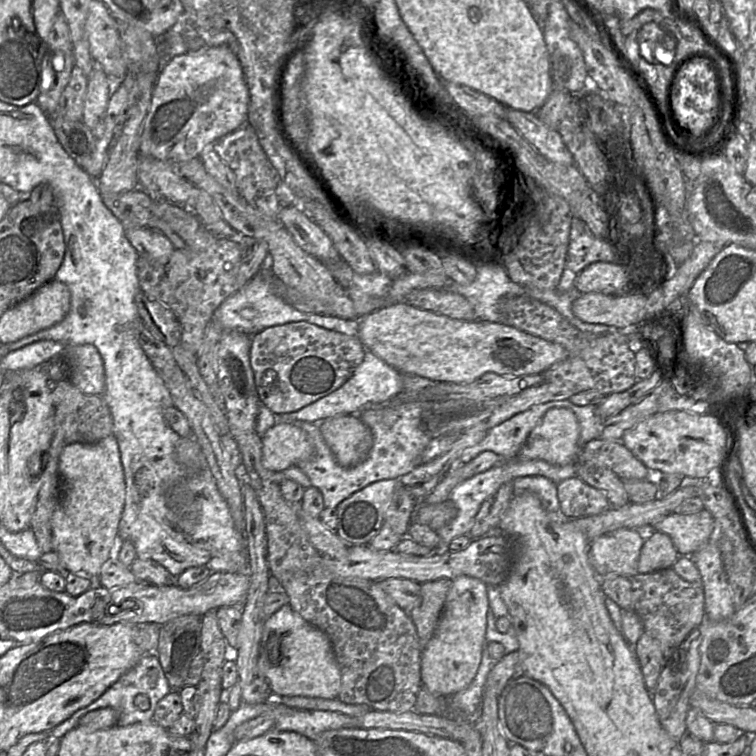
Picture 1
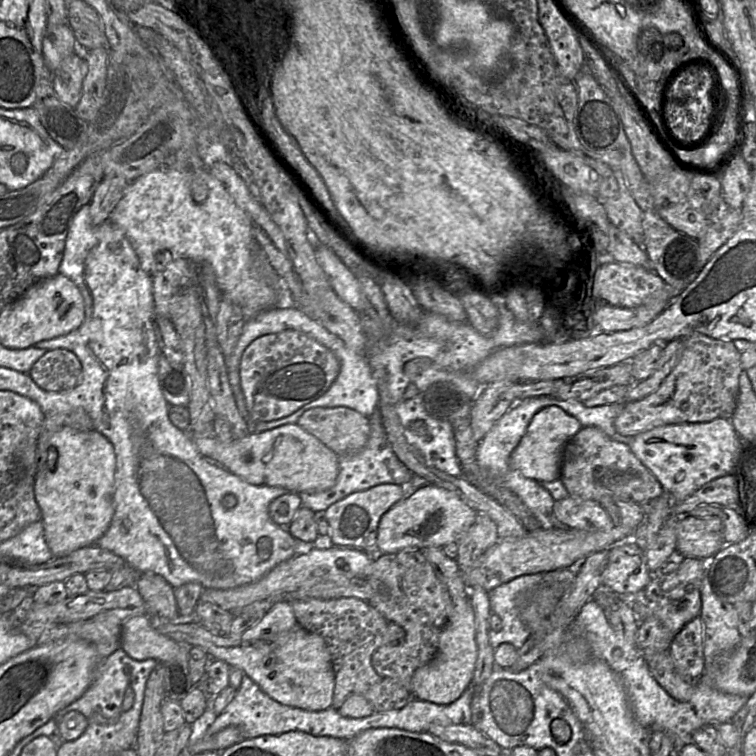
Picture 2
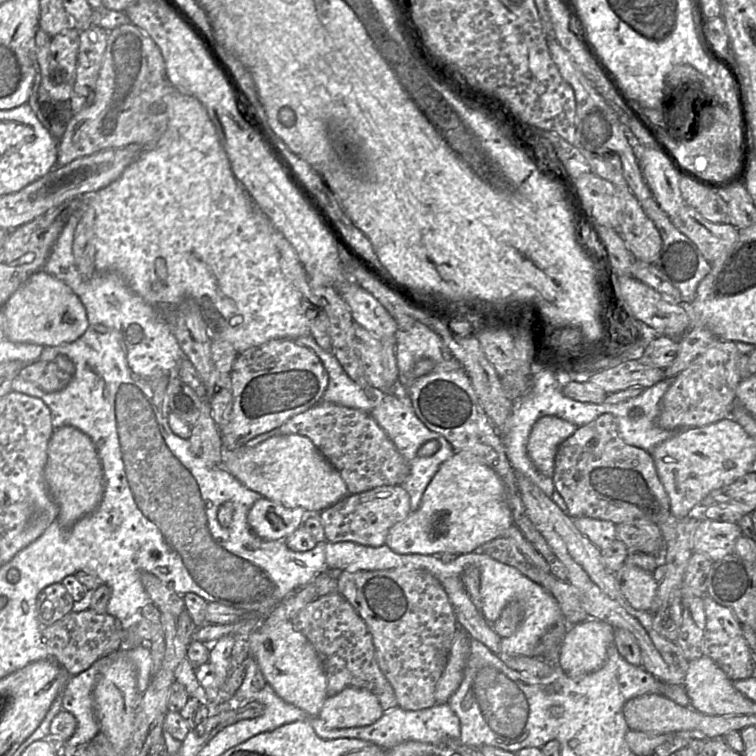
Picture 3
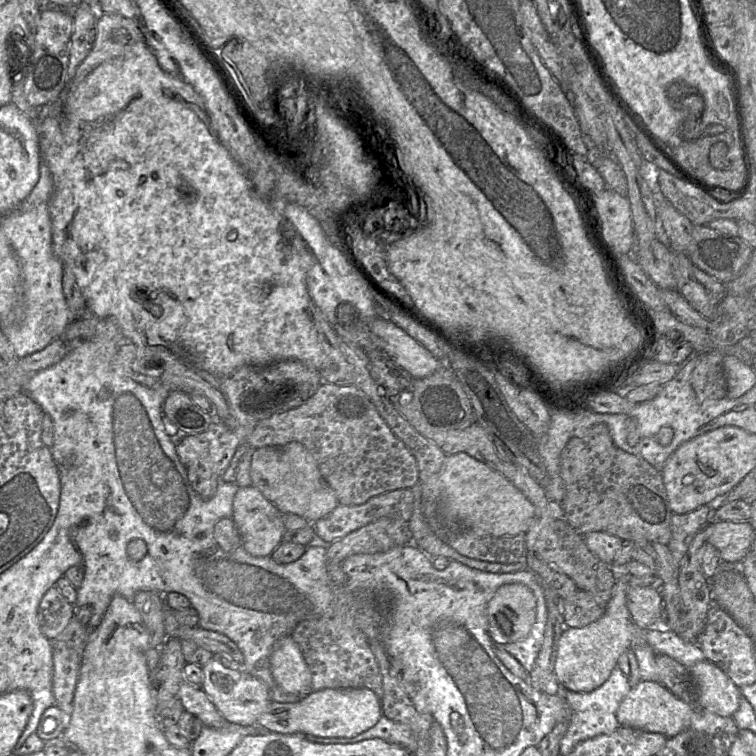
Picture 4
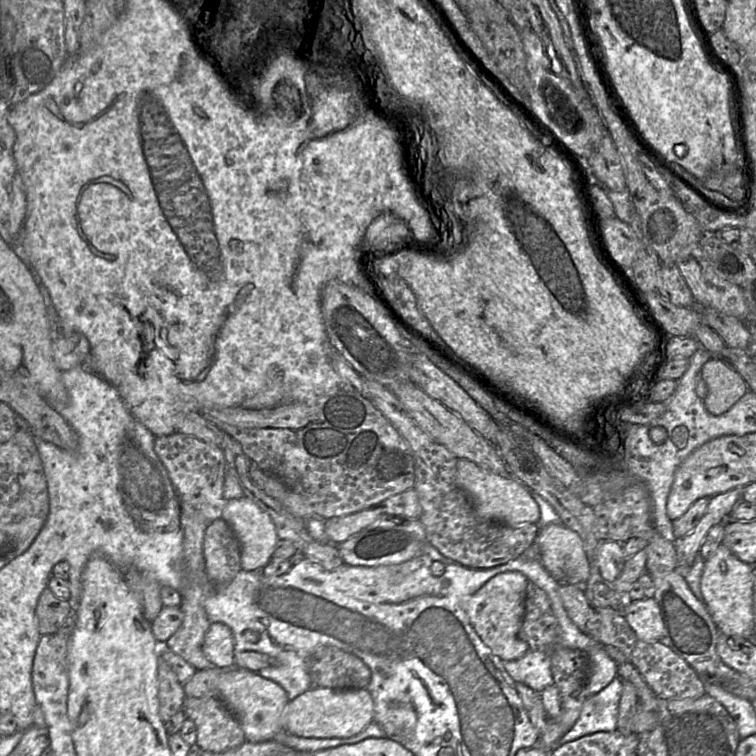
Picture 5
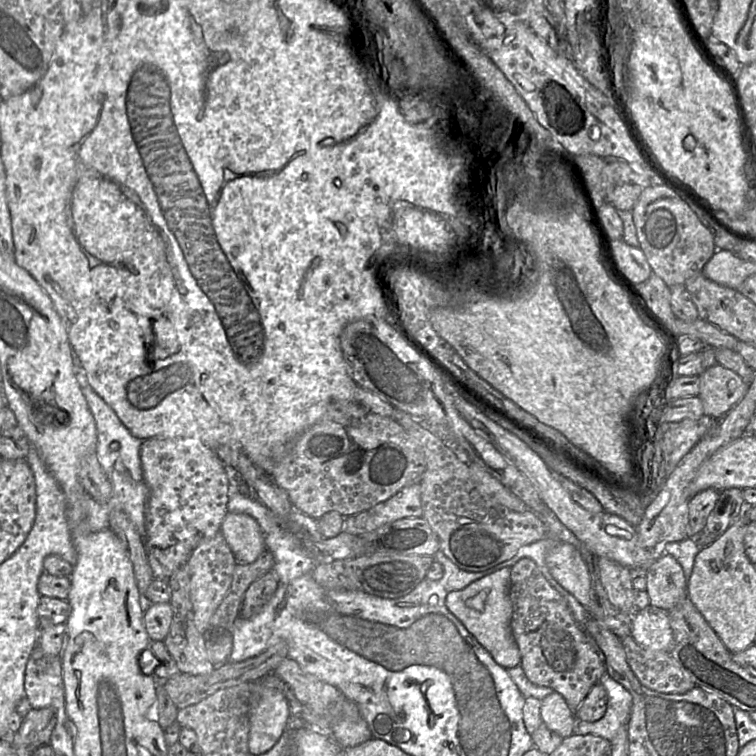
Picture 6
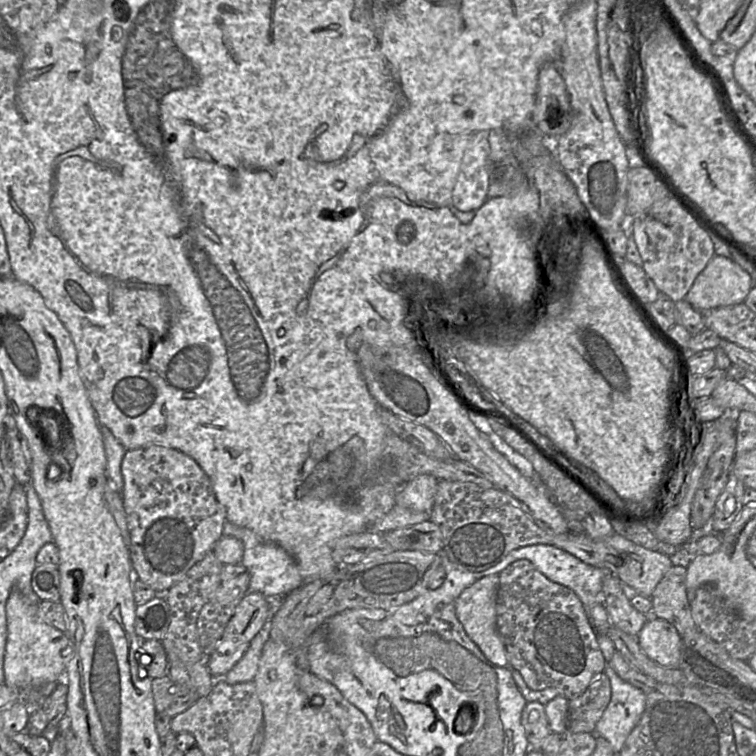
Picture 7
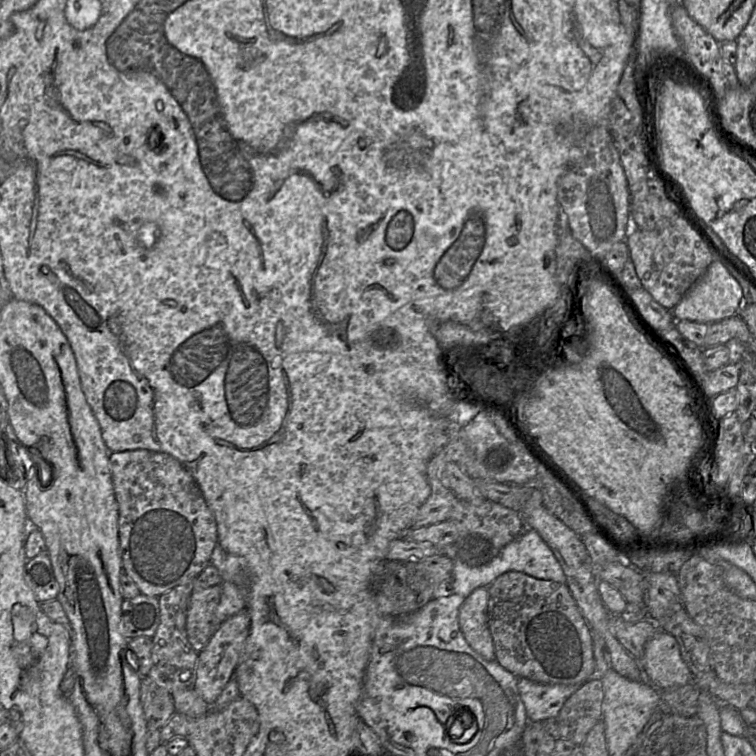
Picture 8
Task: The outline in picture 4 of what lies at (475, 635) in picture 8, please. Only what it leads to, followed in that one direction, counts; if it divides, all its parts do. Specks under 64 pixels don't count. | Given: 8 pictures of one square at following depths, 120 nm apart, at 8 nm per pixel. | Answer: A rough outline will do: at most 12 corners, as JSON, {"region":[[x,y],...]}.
{"region":[[520,583],[488,602],[496,646],[526,638],[536,599]]}

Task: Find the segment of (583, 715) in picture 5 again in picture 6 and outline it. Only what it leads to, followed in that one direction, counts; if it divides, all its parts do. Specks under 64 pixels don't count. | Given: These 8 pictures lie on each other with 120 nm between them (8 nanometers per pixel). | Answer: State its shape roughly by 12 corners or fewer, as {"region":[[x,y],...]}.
{"region":[[608,673],[599,682],[607,710],[595,722],[577,720],[574,734],[611,742],[628,727],[631,693]]}

